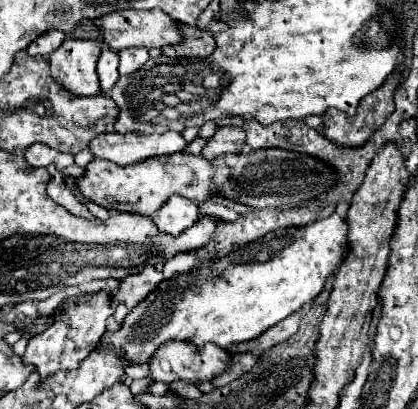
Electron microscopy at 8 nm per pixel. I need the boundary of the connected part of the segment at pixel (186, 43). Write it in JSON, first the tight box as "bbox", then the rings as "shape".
{"bbox":[162,23,216,57],"shape":[[[178,23],[178,29],[184,35],[184,41],[178,45],[168,45],[162,49],[162,55],[168,57],[208,57],[212,55],[216,43],[210,31],[202,31],[198,27],[190,27]]]}

